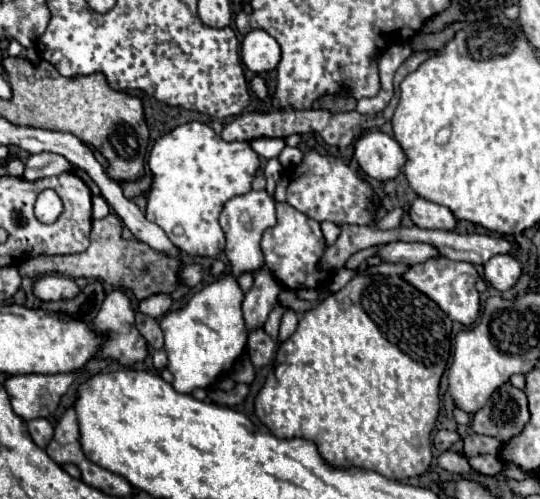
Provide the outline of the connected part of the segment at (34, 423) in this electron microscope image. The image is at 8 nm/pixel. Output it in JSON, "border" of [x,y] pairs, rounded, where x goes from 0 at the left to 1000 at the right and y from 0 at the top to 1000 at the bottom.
{"border":[[[65,838],[50,846],[50,862],[57,870],[57,878],[65,882],[65,890],[72,890],[76,898],[83,898],[98,874],[98,854],[87,838]]]}

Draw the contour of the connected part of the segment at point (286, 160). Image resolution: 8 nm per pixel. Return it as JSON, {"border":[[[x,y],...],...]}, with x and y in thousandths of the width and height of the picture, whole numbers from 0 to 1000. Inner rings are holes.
{"border":[[[528,293],[524,305],[517,309],[517,325],[524,333],[554,333],[561,325],[561,301],[557,297],[539,297],[539,293]]]}

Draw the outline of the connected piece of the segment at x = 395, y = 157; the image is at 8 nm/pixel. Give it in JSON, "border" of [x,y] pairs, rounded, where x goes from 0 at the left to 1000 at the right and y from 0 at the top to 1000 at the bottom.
{"border":[[[702,261],[676,265],[661,277],[657,317],[680,353],[706,365],[731,361],[754,325],[754,313],[735,281]]]}

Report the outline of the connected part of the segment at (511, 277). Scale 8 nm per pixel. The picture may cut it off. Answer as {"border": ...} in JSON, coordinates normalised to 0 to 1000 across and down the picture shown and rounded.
{"border":[[[943,509],[913,513],[898,529],[898,541],[894,541],[898,565],[906,565],[924,585],[950,577],[957,569],[961,553],[965,553],[965,529],[957,529],[957,521]]]}

